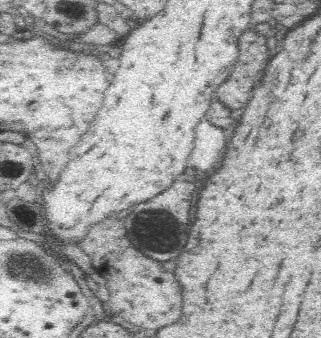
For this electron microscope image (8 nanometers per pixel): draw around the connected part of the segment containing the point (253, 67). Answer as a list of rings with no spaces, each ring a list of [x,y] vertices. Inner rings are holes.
[[[247,29],[239,39],[239,59],[233,69],[233,75],[229,79],[229,85],[223,85],[217,89],[217,97],[229,107],[239,109],[245,107],[245,103],[251,99],[251,91],[255,87],[255,81],[259,73],[263,71],[263,65],[267,61],[267,39],[251,29]],[[227,87],[231,87],[231,95],[227,93]]]

